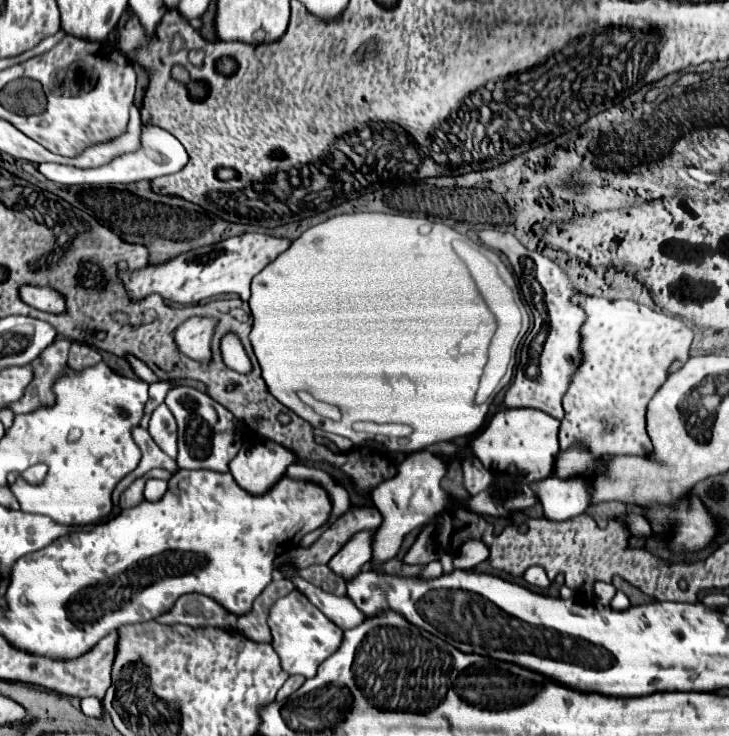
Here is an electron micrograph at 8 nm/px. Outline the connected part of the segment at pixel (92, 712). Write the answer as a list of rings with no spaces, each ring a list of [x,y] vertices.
[[[83,698],[81,700],[81,710],[89,718],[99,718],[99,698]]]

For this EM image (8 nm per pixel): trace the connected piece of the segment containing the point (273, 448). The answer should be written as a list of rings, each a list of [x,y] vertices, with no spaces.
[[[255,440],[255,442],[247,442],[233,458],[231,474],[243,490],[249,490],[251,494],[263,494],[285,474],[287,466],[293,464],[295,460],[297,456],[293,456],[293,452],[289,452],[287,448],[281,448],[279,444],[273,444],[271,440]]]

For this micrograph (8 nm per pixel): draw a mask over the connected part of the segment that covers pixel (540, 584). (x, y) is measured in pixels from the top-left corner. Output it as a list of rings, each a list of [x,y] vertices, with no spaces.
[[[539,566],[527,568],[525,574],[523,574],[523,578],[525,578],[531,586],[537,586],[537,588],[549,588],[549,584],[551,584],[549,578],[547,578],[547,574],[545,574],[545,570],[539,568]]]

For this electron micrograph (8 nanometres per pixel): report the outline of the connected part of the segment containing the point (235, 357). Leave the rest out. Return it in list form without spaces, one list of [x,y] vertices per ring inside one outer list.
[[[225,336],[221,340],[221,352],[223,352],[223,360],[225,364],[229,364],[229,368],[233,368],[235,372],[249,372],[251,368],[251,362],[241,346],[241,342],[235,338],[235,336]]]

